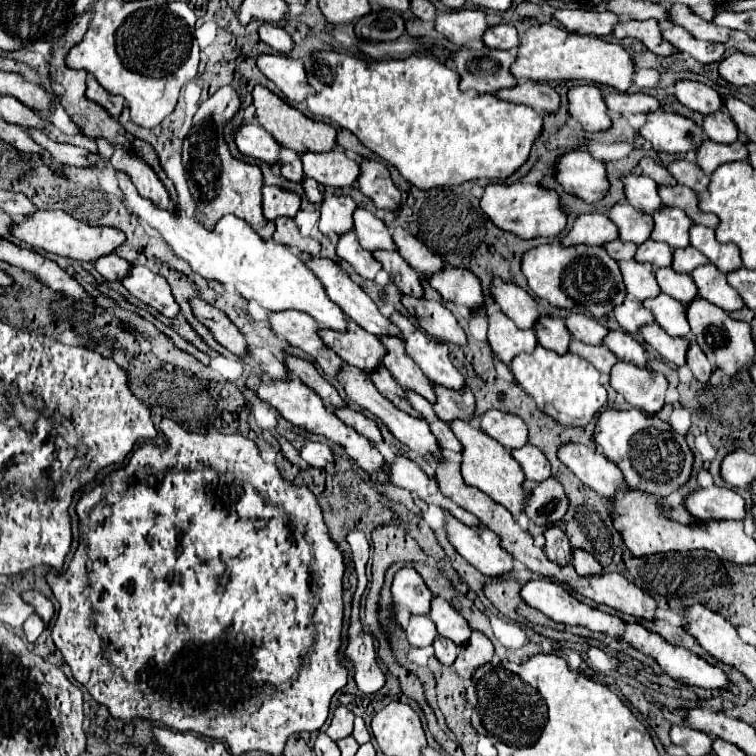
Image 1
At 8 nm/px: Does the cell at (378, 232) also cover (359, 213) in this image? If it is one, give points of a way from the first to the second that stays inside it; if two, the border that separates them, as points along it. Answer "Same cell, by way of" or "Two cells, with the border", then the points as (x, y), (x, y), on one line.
Same cell, by way of (371, 224)

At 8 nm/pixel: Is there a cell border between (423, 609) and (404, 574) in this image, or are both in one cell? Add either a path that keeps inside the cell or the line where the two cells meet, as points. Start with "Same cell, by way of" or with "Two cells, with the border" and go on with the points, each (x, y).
Same cell, by way of (401, 592)

